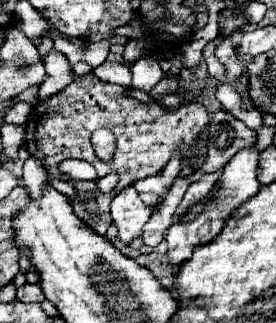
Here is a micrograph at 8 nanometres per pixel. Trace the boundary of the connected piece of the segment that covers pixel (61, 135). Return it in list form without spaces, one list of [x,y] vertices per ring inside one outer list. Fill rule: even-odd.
[[[85,75],[73,79],[73,83],[47,101],[33,105],[27,121],[25,147],[31,157],[39,159],[47,167],[49,179],[61,177],[57,165],[65,159],[85,159],[93,163],[97,177],[105,177],[115,169],[119,183],[113,191],[119,193],[135,181],[159,173],[175,151],[181,155],[197,155],[199,127],[205,127],[207,121],[209,115],[201,103],[183,103],[175,111],[169,111],[145,91],[103,83],[95,75]],[[97,129],[111,129],[115,133],[117,143],[113,161],[101,161],[95,155],[91,135]]]

